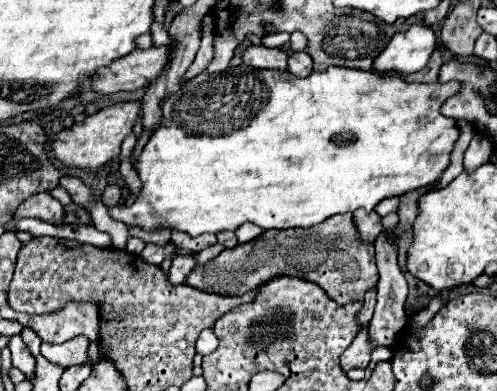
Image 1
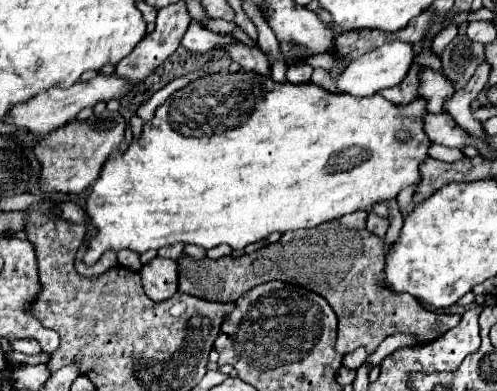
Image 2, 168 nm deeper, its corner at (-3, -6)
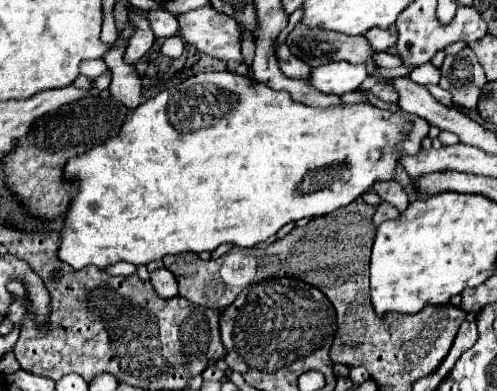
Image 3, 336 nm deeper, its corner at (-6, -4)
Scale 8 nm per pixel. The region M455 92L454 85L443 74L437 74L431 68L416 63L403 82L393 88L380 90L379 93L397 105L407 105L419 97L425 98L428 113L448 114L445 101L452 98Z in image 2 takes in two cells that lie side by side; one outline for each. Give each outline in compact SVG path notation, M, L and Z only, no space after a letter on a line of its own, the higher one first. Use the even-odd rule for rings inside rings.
M416 63L411 67L408 77L403 82L393 88L380 90L380 95L397 105L407 105L409 102L417 100L419 98L421 73L425 69L427 69L426 66Z
M429 67L421 73L419 97L428 102L428 113L448 114L445 101L452 98L455 92L454 85L443 74L437 74Z

